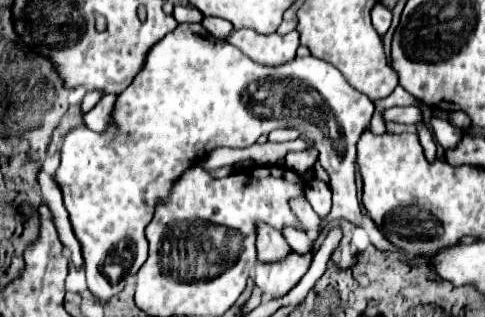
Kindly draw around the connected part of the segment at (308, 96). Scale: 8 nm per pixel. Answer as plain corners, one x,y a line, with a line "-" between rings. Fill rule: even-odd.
202,23
178,25
172,33
168,33
168,37
160,39
148,51
144,69
140,69
140,73
124,89
124,93
116,97
112,109
112,123
106,127
106,131
96,133
86,125
80,125
66,133
64,143
60,147
62,161
56,173
56,181
62,189
64,205
70,213
74,235
82,245
88,289
100,301
108,301
116,295
116,291
122,291
126,267
132,267
136,257
140,267
148,257
148,241
144,229
152,221
156,205
168,199
174,181
180,179
180,175
186,169
200,163
208,153
212,153
218,147
244,149
254,145
260,135
268,135
270,131
280,127
296,127
304,137
312,139
314,147
320,151
320,165
330,175
330,185
334,193
332,211
324,219
316,215
305,195
293,198
289,202
292,213
296,213
296,219
300,221
304,233
314,240
330,223
346,219
358,227
364,227
370,241
378,249
396,251
396,247
376,229
374,221
368,215
360,213
360,205
356,199
356,143
360,139
360,133
364,133
364,129
370,125
374,109
376,105
370,97
350,87
344,75
334,65
322,59
308,55
296,57
288,65
278,67
256,65
250,57
244,57
244,53
240,53
240,49
236,49
234,45
228,45
226,41
220,41
214,35
210,35
202,27
-
268,79
272,81
272,85
268,87
272,93
270,97
266,97
264,93
264,83

